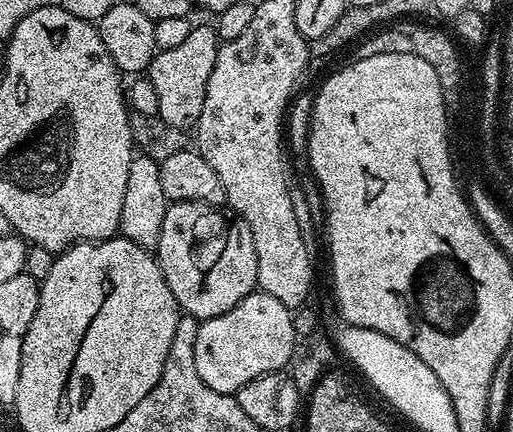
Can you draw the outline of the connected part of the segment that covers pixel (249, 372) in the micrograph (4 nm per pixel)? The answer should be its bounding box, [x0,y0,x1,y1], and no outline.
[193,289,295,395]

